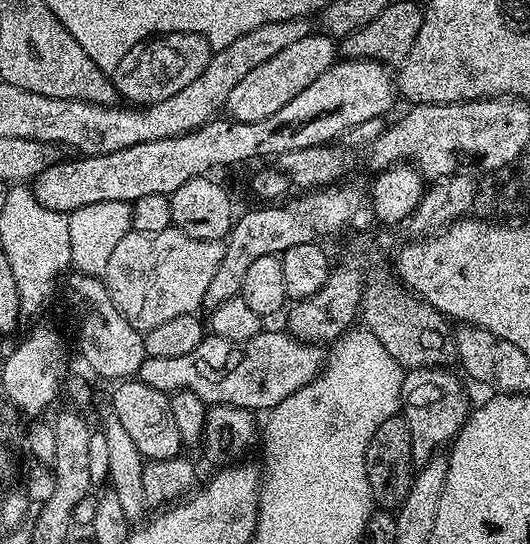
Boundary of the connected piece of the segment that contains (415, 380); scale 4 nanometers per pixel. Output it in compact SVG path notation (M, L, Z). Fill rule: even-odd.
M448 367L409 368L404 375L404 382L400 388L400 408L402 416L409 425L410 439L412 440L413 462L423 463L437 452L436 445L451 443L468 418L470 404L464 398L464 385L451 373Z

